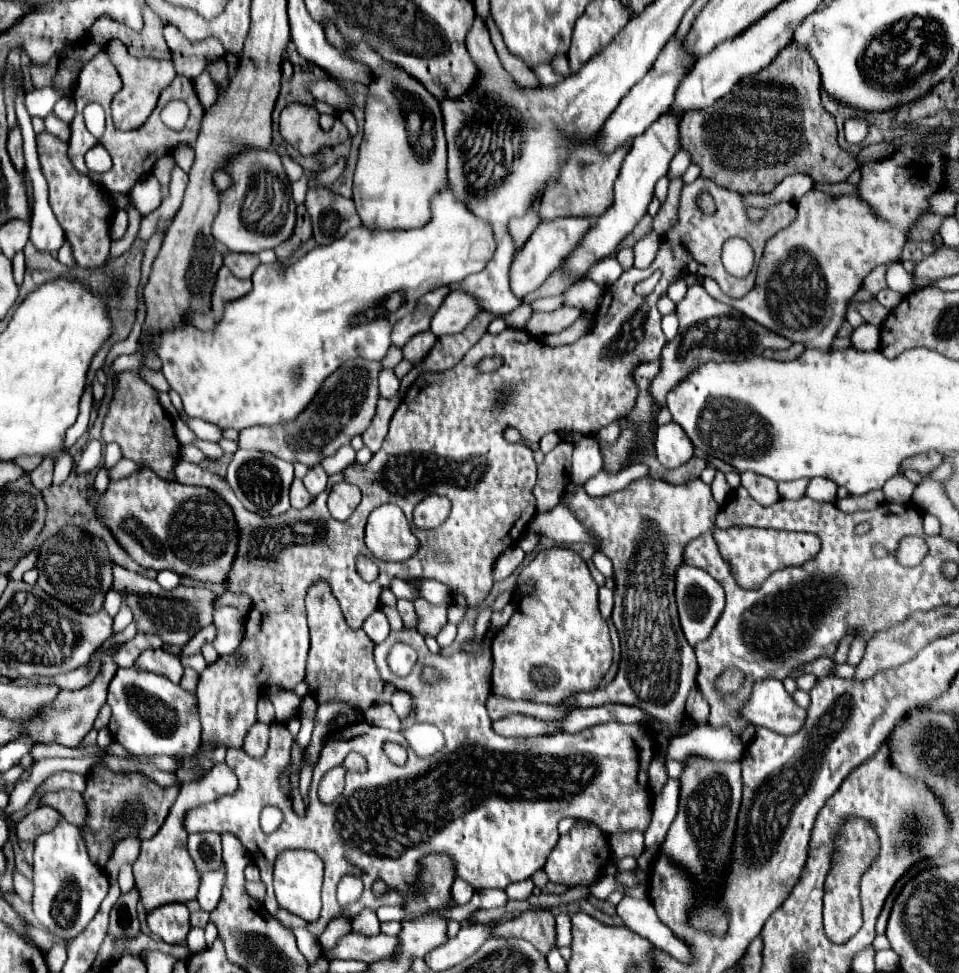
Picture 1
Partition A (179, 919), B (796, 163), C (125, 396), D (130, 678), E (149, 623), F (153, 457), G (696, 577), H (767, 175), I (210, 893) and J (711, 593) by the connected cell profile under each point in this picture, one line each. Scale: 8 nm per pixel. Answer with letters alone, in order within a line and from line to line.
A
B H
C F
D
E
G J
I

